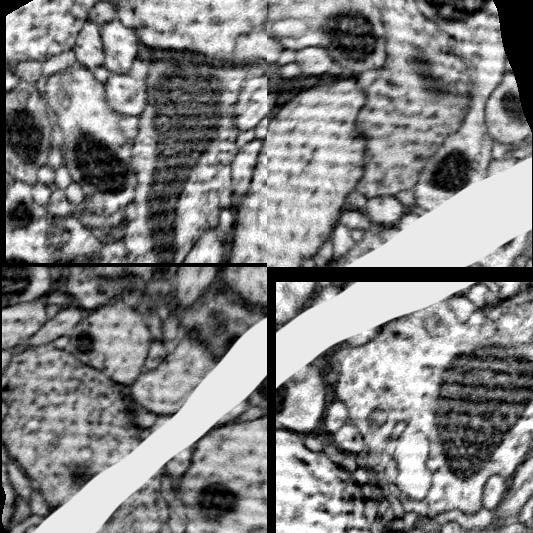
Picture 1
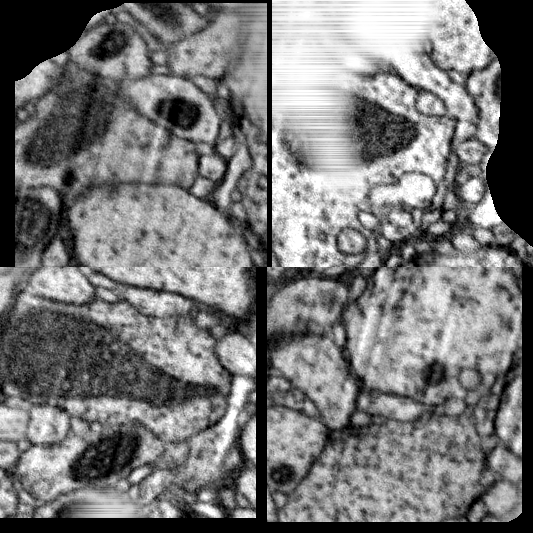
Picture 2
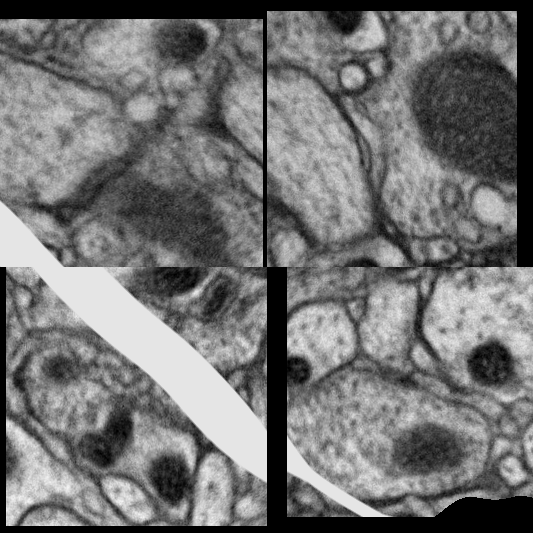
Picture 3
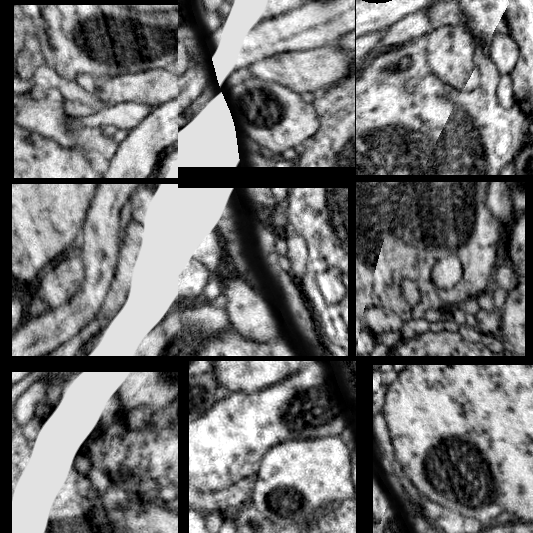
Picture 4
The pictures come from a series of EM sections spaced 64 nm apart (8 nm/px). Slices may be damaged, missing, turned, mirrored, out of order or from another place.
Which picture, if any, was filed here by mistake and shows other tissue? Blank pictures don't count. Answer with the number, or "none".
none

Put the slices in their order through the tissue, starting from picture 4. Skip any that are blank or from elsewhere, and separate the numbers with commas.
4, 3, 1, 2

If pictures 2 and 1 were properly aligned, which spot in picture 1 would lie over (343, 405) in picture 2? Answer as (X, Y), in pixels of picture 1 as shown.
(157, 398)

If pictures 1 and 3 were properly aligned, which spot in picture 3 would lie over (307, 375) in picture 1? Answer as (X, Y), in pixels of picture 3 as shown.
(374, 242)

